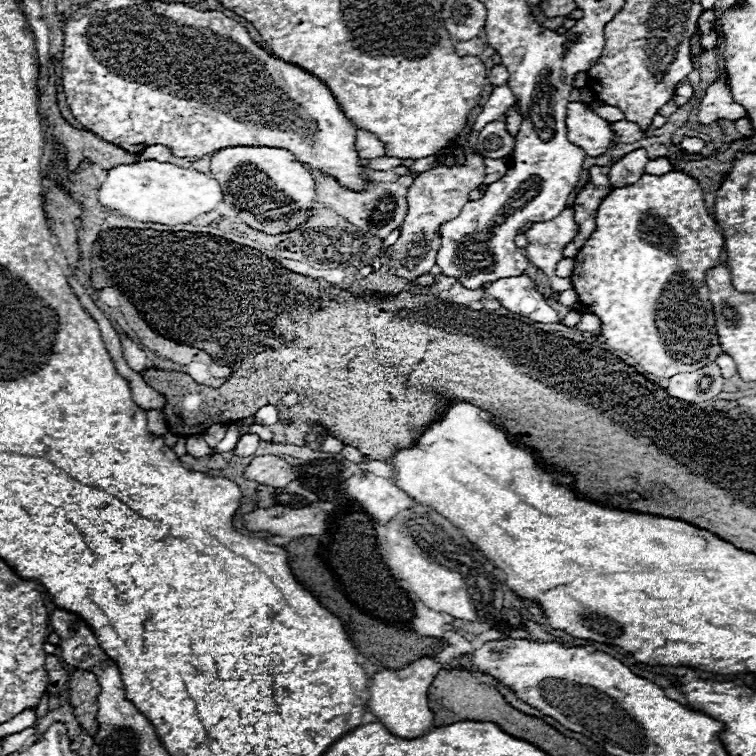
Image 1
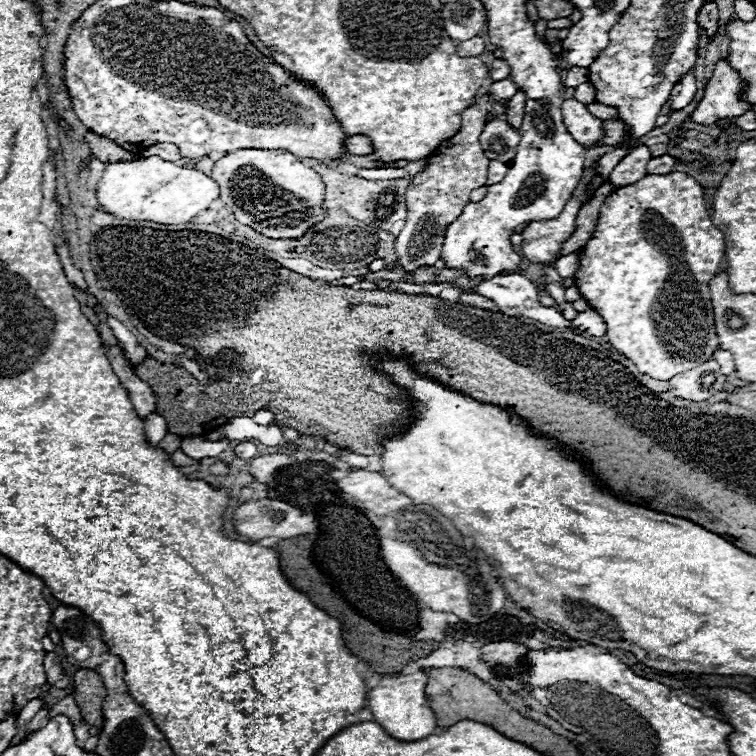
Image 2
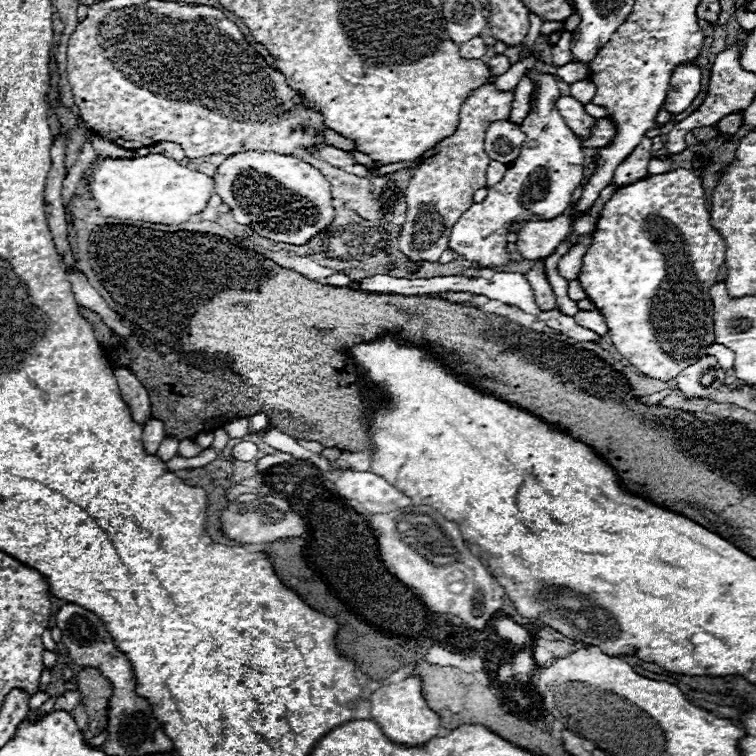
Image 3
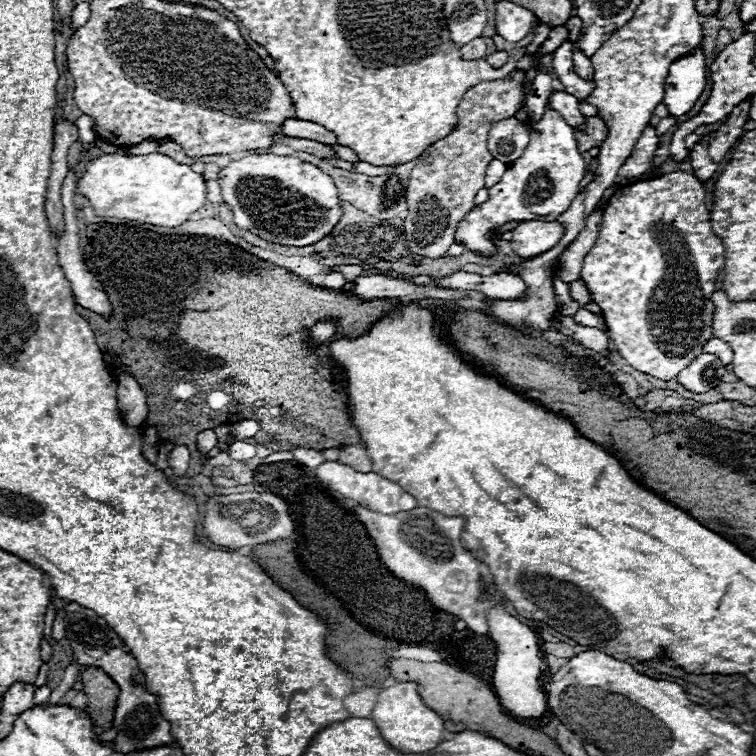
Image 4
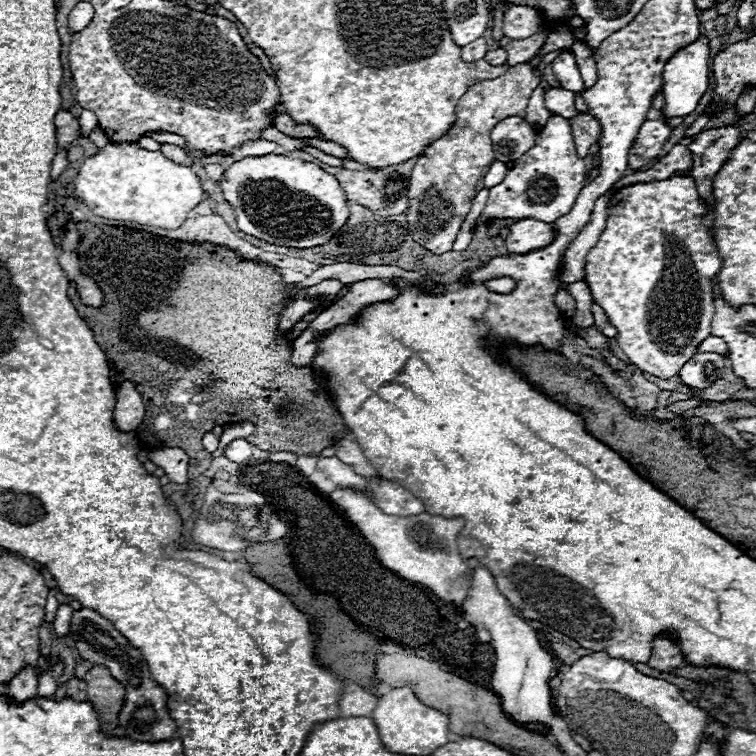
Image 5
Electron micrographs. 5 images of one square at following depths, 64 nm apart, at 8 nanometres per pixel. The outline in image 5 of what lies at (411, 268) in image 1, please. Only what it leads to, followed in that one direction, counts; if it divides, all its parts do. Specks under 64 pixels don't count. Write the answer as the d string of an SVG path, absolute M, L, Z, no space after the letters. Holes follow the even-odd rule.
M530 62L516 64L508 68L506 74L494 80L484 80L472 86L456 106L456 122L436 142L432 142L424 154L418 156L418 162L410 176L408 186L408 230L412 238L428 248L434 254L444 254L452 248L460 226L466 214L472 208L474 196L484 188L484 174L496 160L492 150L490 132L496 122L512 116L524 114L528 98L542 82L542 72L532 68Z

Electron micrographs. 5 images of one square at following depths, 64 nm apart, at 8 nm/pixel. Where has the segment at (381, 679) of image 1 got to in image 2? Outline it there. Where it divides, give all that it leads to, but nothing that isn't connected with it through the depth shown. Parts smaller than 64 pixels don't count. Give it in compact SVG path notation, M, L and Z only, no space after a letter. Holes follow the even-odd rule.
M416 670L410 676L382 676L378 686L368 692L368 708L374 714L374 722L378 722L388 736L402 740L402 742L416 742L422 740L436 730L436 714L426 702L424 686L426 686L426 674L422 670Z

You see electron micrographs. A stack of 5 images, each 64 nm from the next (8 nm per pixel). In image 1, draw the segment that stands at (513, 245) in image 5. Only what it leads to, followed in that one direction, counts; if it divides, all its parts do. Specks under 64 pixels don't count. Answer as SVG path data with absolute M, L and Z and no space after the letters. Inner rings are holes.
M568 206L560 216L548 222L536 222L526 230L528 260L546 276L554 276L554 266L562 260L564 246L576 236L578 226L574 222L574 208Z

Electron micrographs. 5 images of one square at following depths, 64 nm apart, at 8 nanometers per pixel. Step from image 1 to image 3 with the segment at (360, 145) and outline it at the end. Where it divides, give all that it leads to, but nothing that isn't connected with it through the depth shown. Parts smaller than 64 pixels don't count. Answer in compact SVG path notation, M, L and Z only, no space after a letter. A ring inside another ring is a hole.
M324 128L322 130L322 136L324 136L324 144L328 144L328 146L334 146L334 148L340 148L340 150L354 150L354 142L352 140L346 140L346 138L342 138L340 134L336 134L334 130L330 130L330 128Z

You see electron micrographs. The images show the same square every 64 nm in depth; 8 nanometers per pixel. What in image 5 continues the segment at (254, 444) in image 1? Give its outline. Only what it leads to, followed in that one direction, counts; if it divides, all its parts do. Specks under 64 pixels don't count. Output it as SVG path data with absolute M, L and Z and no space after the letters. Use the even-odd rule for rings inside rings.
M236 438L236 440L232 440L232 442L226 446L224 456L226 456L228 460L232 460L232 462L242 464L242 462L246 462L246 460L252 456L252 450L254 450L254 446L252 446L246 438Z

